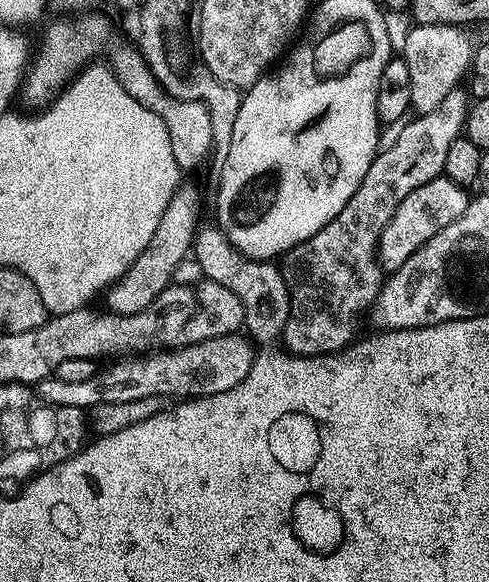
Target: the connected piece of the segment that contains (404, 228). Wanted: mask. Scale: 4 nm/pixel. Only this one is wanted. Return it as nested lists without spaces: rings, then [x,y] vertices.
[[[445,176],[428,180],[428,184],[420,184],[420,188],[408,192],[408,196],[404,196],[404,201],[400,203],[400,208],[396,208],[392,220],[388,220],[388,228],[380,232],[378,265],[386,272],[398,270],[400,264],[404,264],[404,260],[408,260],[412,252],[428,244],[428,240],[436,236],[436,232],[444,232],[444,228],[448,228],[452,220],[460,220],[470,200],[467,187],[459,186]]]

